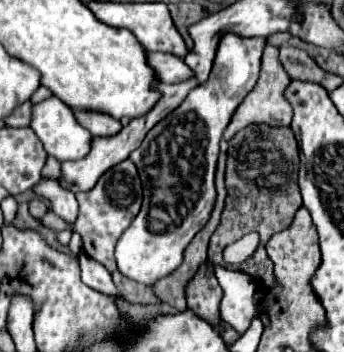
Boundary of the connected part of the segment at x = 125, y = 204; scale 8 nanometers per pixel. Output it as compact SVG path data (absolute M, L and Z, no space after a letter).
M124 160L124 162L116 164L112 170L106 170L100 176L98 184L92 190L78 192L76 200L80 204L80 212L78 212L74 230L84 240L84 252L90 258L104 264L110 272L114 272L114 268L116 268L114 246L120 240L120 236L124 234L124 230L132 224L132 220L140 212L140 204L142 204L142 186L140 186L136 166L132 164L132 160Z

